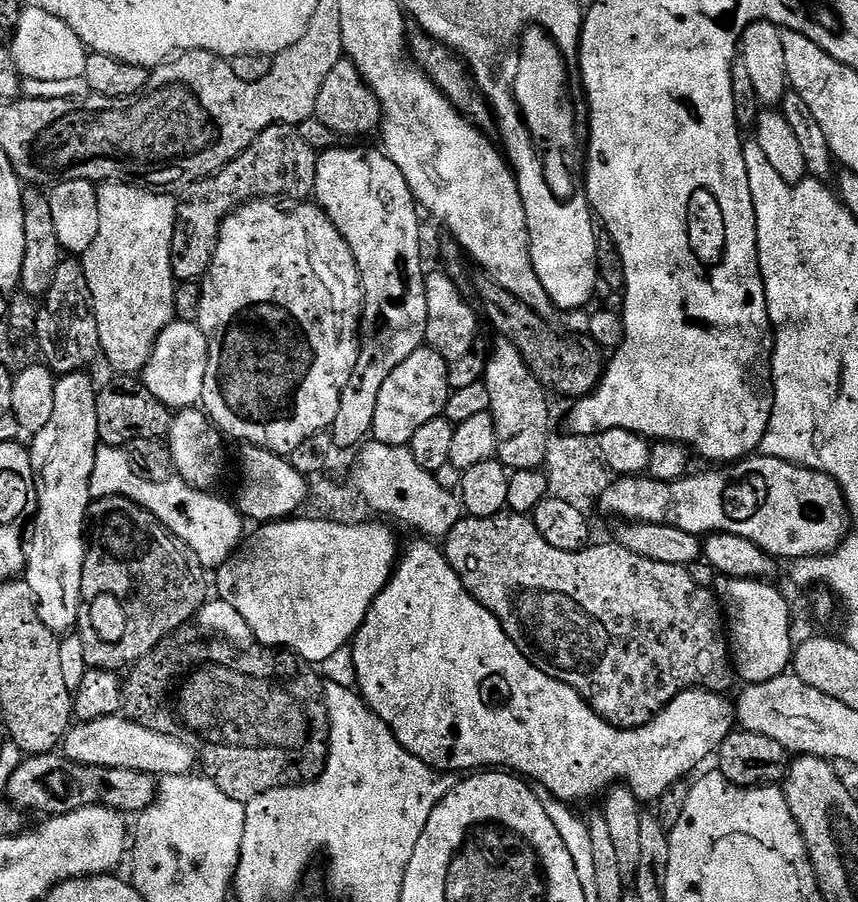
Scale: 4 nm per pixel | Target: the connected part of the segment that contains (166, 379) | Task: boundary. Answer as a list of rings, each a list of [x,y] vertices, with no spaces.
[[[177,318],[165,326],[142,373],[142,382],[169,409],[190,408],[201,403],[208,369],[208,339],[199,323]]]

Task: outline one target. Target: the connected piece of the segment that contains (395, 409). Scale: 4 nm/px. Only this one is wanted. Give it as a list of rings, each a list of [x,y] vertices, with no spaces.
[[[421,346],[414,350],[403,362],[382,382],[382,390],[378,394],[378,406],[374,410],[374,422],[371,435],[377,441],[394,445],[411,445],[414,434],[426,422],[443,413],[448,405],[450,387],[447,372],[449,361],[444,359],[430,347]]]

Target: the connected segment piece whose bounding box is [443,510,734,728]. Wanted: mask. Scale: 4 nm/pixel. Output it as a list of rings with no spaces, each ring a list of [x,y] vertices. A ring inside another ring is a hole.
[[[508,510],[490,517],[462,518],[451,525],[449,532],[452,533],[448,536],[448,544],[443,545],[444,555],[462,578],[468,593],[496,615],[506,634],[525,656],[571,684],[573,690],[579,692],[581,698],[615,728],[640,728],[643,724],[649,724],[653,716],[657,716],[677,694],[690,688],[699,686],[709,690],[728,690],[724,688],[731,686],[732,676],[734,680],[734,665],[730,655],[730,636],[726,631],[726,616],[720,613],[715,594],[708,588],[700,588],[699,582],[688,573],[691,571],[685,565],[651,560],[642,554],[634,554],[634,550],[626,550],[619,542],[593,543],[574,552],[558,550],[542,536],[536,529],[536,523],[527,515]]]

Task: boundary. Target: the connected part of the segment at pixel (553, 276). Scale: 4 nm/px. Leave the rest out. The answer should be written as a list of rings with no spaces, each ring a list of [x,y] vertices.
[[[554,202],[546,210],[544,216],[532,214],[528,223],[534,268],[557,309],[580,308],[591,298],[596,284],[598,288],[594,214],[586,214],[582,208],[578,212],[574,208],[556,208]]]

